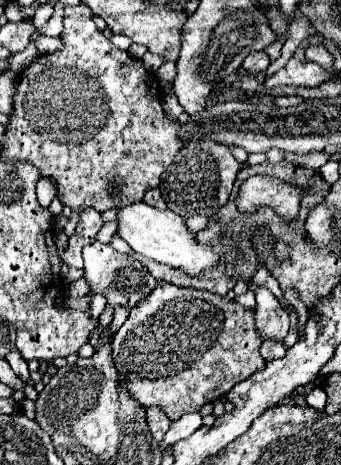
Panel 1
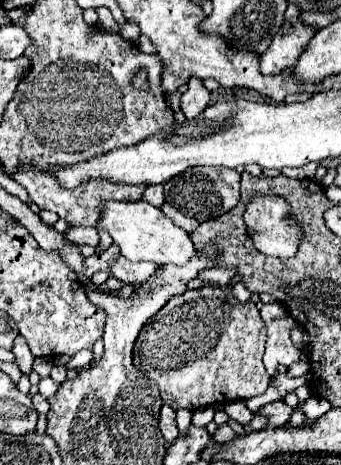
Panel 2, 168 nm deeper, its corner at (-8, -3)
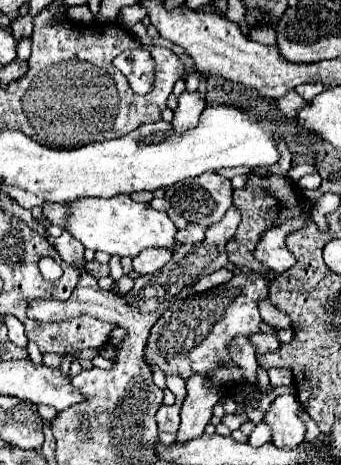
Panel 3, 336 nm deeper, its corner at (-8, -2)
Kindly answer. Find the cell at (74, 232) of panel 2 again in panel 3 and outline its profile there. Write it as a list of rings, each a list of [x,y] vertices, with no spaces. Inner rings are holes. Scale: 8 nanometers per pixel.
[[[64,231],[56,241],[54,241],[54,249],[60,253],[62,261],[66,261],[68,265],[74,267],[84,267],[84,245],[80,241],[76,241],[68,231]]]

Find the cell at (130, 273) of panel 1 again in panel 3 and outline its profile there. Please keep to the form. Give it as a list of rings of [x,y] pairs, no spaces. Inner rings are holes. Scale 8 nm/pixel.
[[[152,249],[152,251],[142,251],[138,257],[134,257],[134,271],[138,273],[156,273],[162,269],[168,259],[172,259],[174,249]]]

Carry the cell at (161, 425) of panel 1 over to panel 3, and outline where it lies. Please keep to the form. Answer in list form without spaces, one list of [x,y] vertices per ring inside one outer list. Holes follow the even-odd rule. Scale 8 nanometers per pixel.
[[[162,405],[156,413],[156,423],[158,423],[158,429],[164,431],[164,433],[176,433],[178,427],[180,427],[180,409],[176,409],[174,405],[172,407],[166,407]]]

